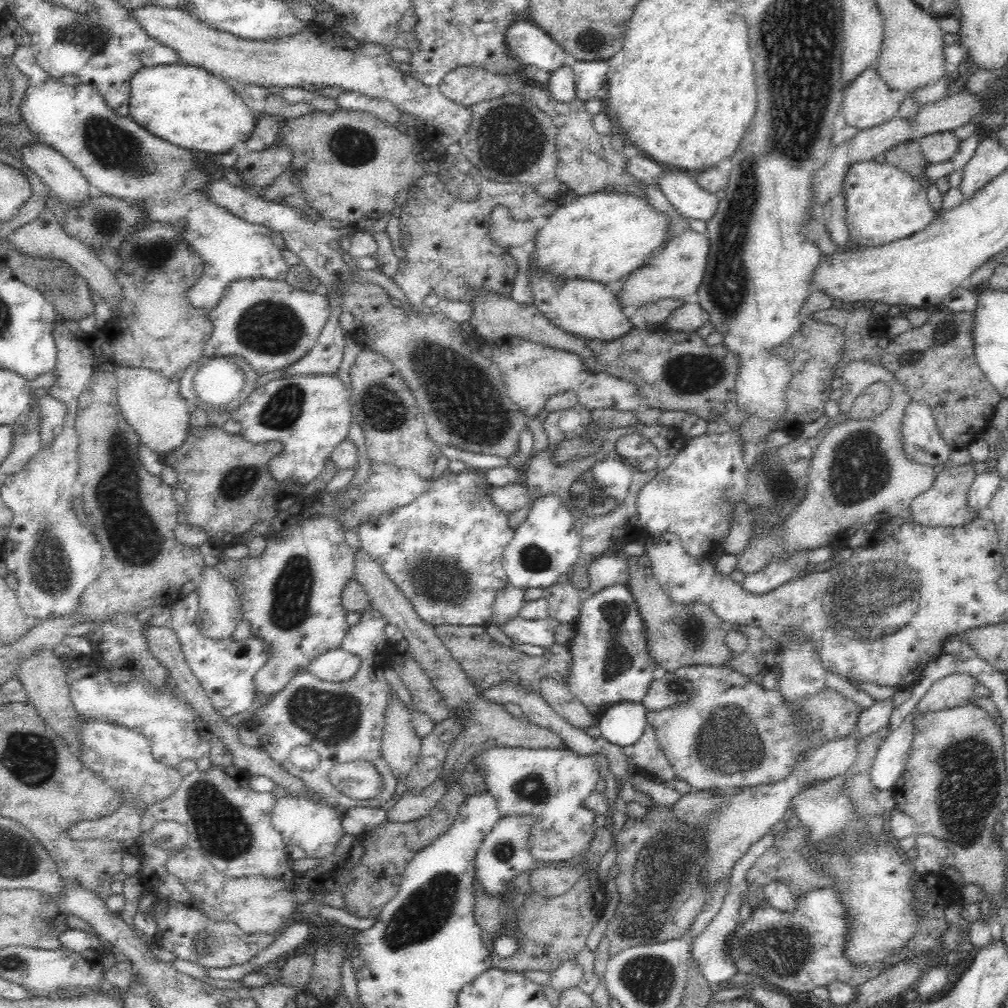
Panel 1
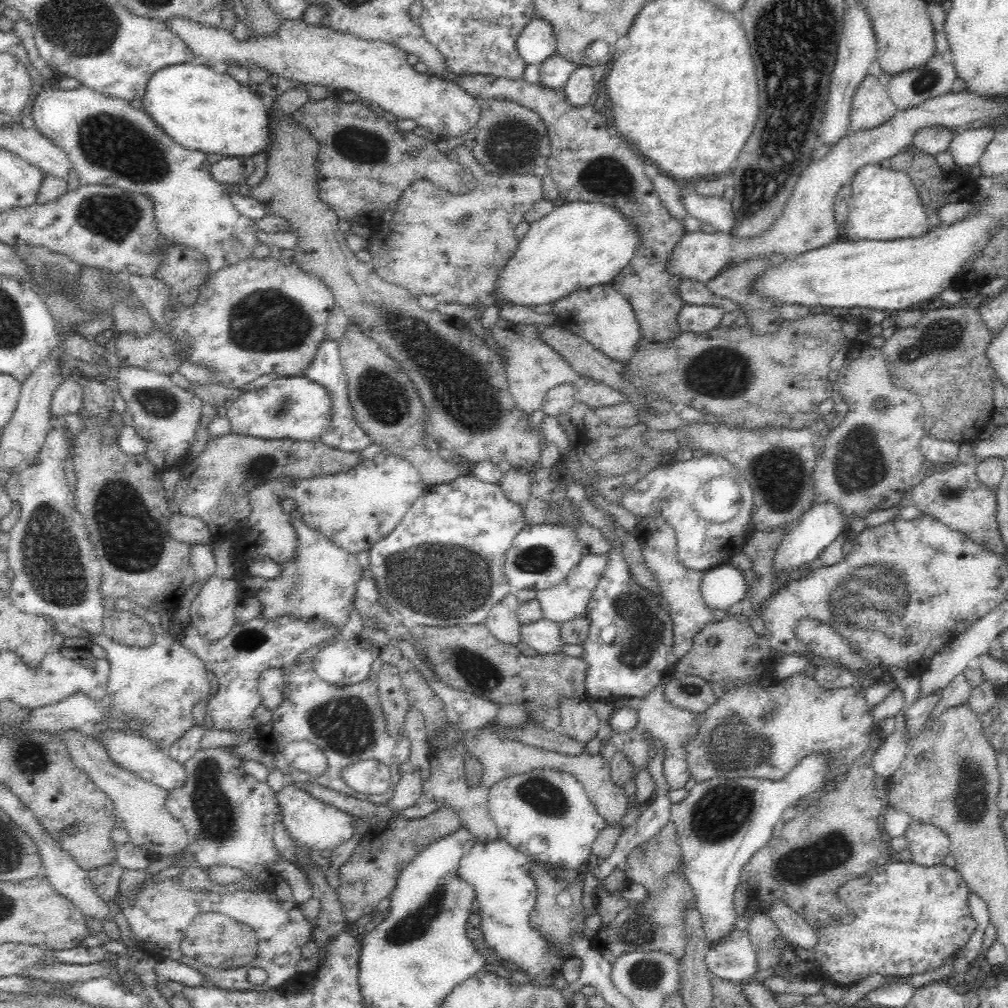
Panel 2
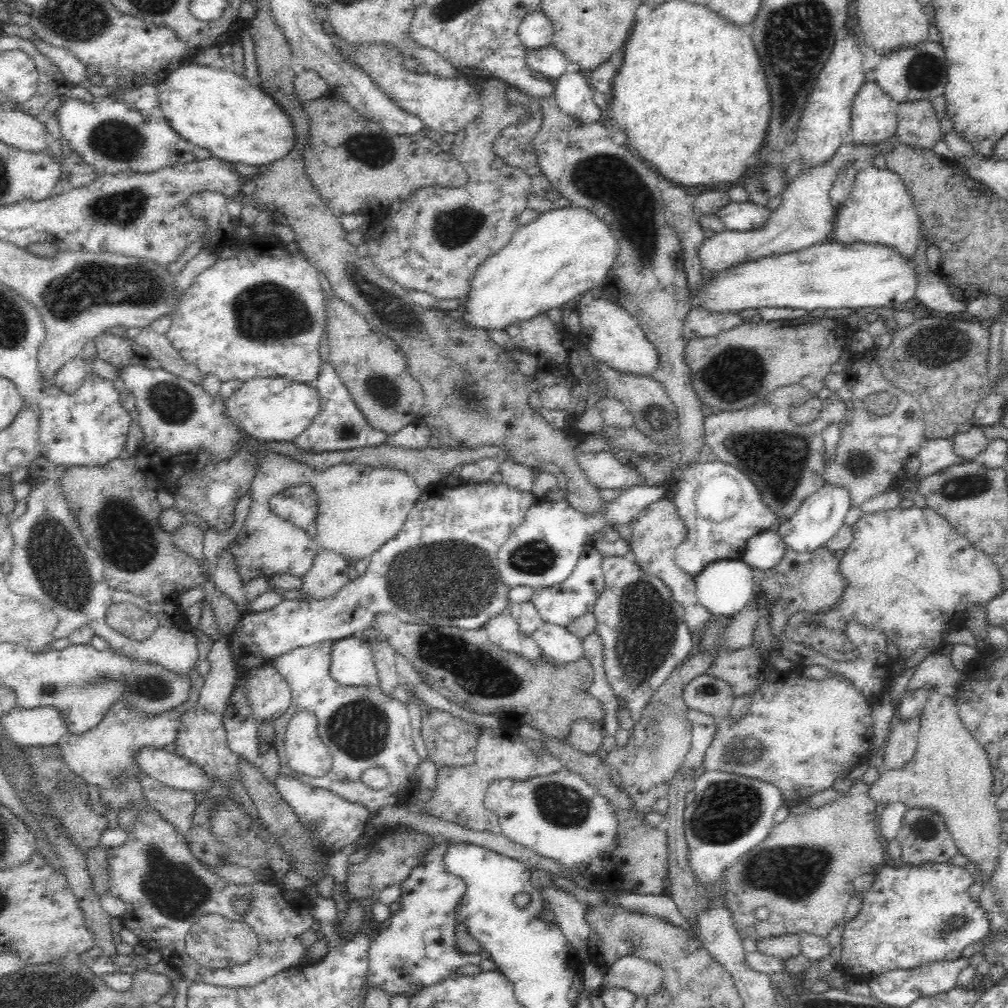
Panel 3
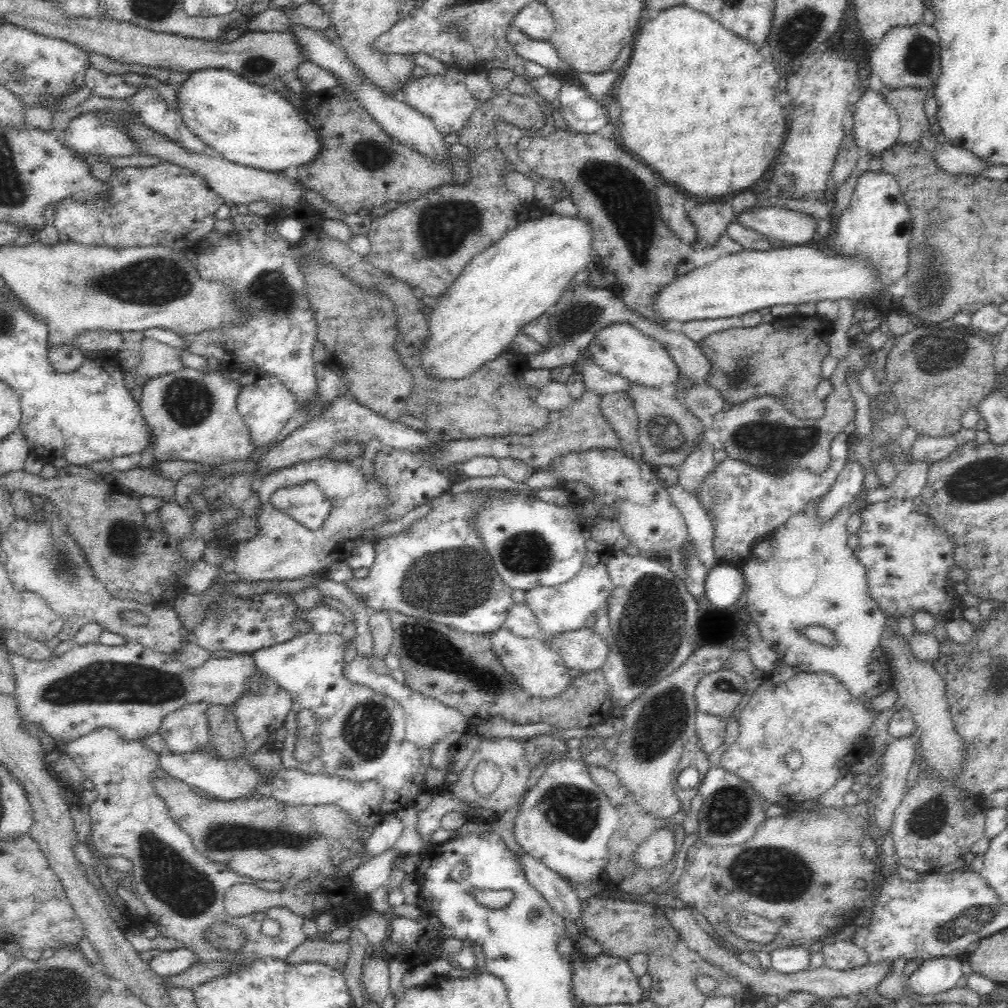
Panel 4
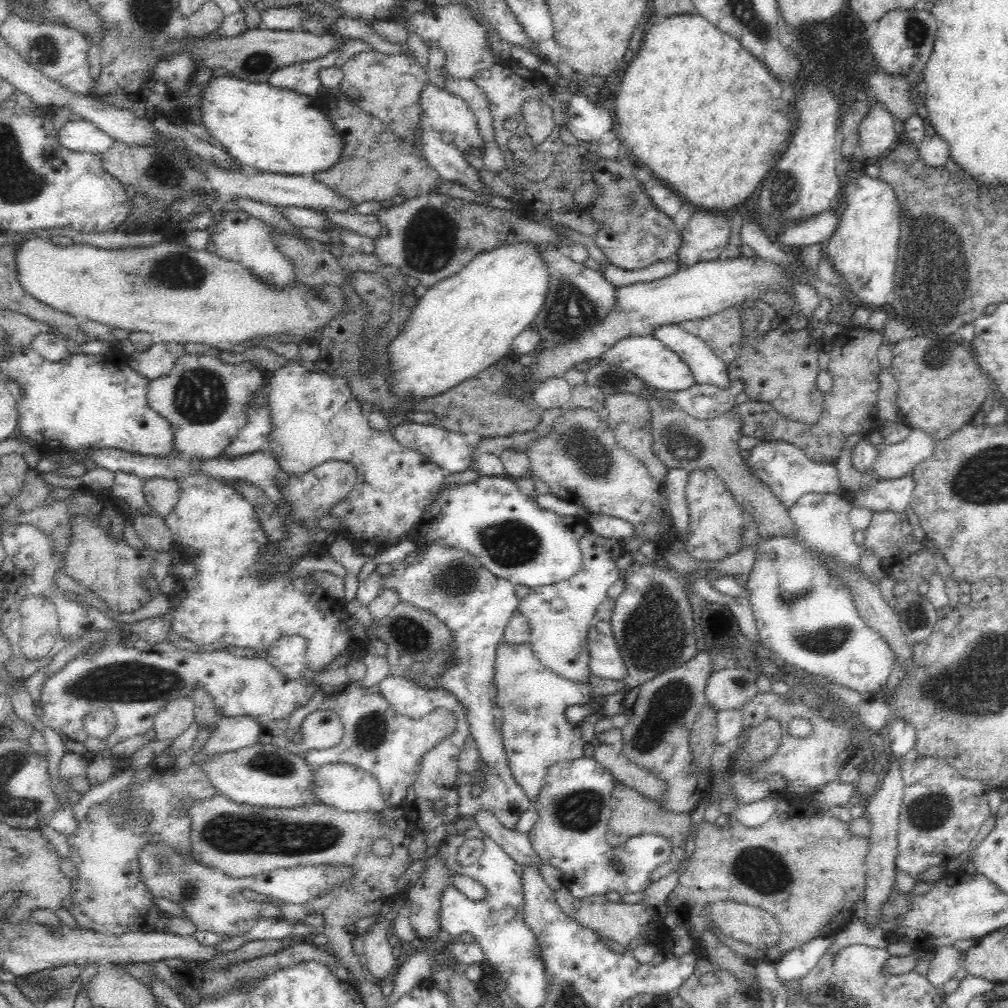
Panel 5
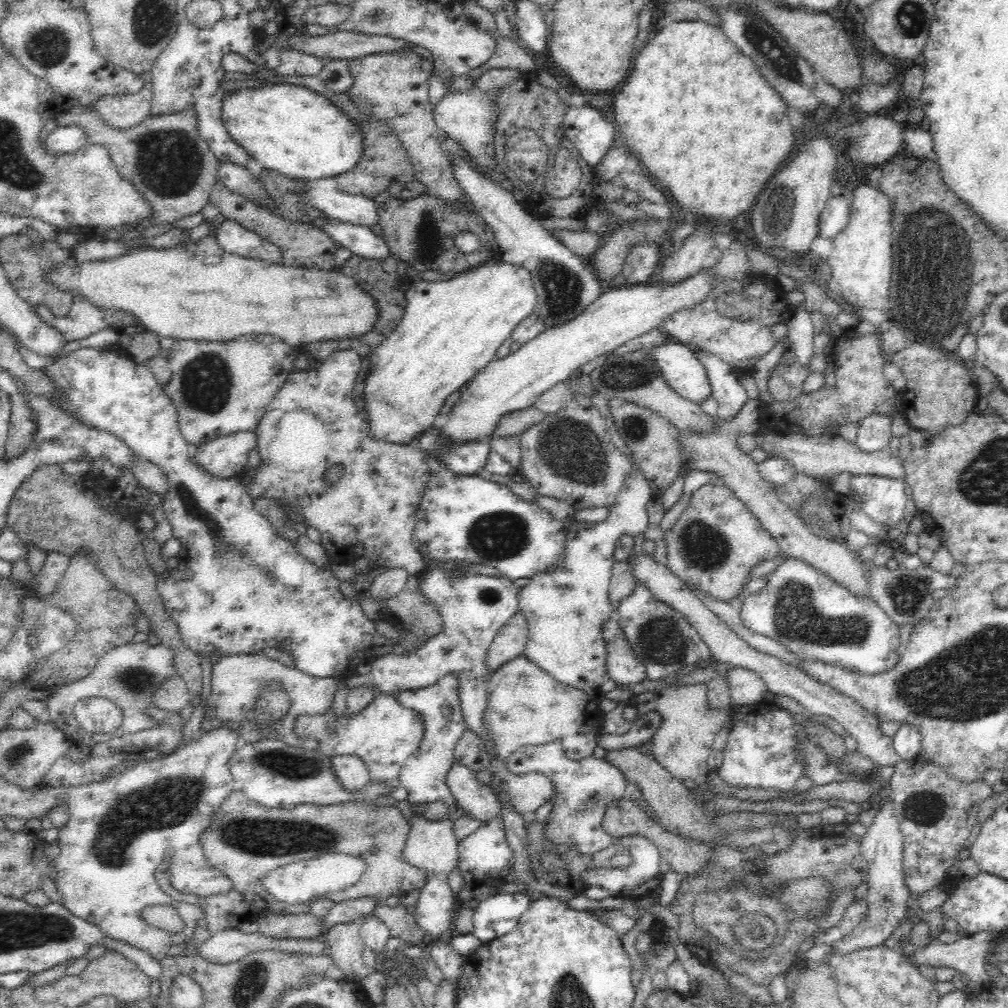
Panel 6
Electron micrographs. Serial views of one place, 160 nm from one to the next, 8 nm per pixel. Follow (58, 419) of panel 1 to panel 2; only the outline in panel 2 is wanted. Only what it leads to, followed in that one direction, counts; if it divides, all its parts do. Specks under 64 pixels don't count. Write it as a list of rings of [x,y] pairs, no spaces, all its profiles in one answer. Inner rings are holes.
[[[65,375],[63,381],[53,392],[51,398],[51,417],[62,418],[76,413],[82,408],[83,388],[70,377]]]

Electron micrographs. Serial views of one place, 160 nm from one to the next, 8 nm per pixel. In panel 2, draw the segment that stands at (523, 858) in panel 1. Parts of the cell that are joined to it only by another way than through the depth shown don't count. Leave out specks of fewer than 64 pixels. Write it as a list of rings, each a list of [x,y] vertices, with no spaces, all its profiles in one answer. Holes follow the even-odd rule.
[[[500,838],[486,841],[484,843],[474,844],[474,846],[460,859],[458,876],[463,878],[468,884],[476,890],[476,904],[482,917],[482,931],[484,931],[485,942],[491,954],[495,954],[502,961],[514,962],[532,979],[536,986],[544,987],[549,984],[559,991],[565,988],[566,980],[560,975],[563,969],[563,962],[568,957],[557,956],[552,947],[556,944],[549,944],[536,930],[531,926],[531,914],[538,906],[540,891],[534,884],[534,879],[530,877],[529,864],[530,858],[505,840]]]

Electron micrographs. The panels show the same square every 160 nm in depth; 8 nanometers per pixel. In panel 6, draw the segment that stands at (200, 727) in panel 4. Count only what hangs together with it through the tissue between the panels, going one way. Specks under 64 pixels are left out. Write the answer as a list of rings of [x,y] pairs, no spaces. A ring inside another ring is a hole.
[[[178,674],[164,682],[162,688],[154,694],[156,707],[166,713],[179,713],[193,700],[186,686],[185,680]]]

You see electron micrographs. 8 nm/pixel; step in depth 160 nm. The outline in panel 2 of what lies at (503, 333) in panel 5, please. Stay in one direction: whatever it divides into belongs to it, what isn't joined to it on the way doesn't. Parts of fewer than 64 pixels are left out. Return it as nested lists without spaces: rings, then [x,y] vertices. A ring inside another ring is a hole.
[[[565,202],[556,206],[542,220],[529,225],[530,228],[517,246],[515,255],[498,274],[495,284],[497,302],[494,304],[498,308],[508,302],[531,307],[540,306],[554,302],[578,288],[610,284],[623,268],[631,263],[641,243],[637,226],[628,221],[618,209],[601,202]]]

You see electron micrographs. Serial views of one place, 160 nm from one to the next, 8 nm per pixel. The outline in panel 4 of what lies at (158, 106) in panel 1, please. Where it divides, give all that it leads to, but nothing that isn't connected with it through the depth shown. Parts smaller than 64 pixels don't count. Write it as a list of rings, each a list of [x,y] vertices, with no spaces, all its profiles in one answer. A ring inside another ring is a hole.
[[[222,68],[189,73],[189,78],[175,90],[174,106],[182,123],[224,160],[276,173],[288,166],[306,164],[320,154],[322,143],[316,129],[308,125],[300,110],[270,86],[252,83]]]

